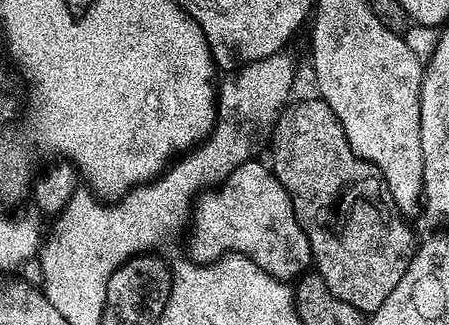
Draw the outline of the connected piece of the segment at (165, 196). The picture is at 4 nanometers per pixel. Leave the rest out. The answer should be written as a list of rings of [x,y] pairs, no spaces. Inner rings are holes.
[[[279,53],[272,57],[262,57],[260,61],[252,61],[251,63],[241,64],[233,69],[227,70],[226,75],[221,76],[220,82],[216,87],[216,107],[220,112],[220,118],[215,122],[214,130],[209,139],[198,144],[189,153],[183,154],[177,161],[171,162],[170,166],[158,176],[157,179],[152,179],[148,183],[142,183],[138,187],[133,187],[131,191],[126,192],[121,199],[117,201],[103,201],[95,196],[94,192],[89,189],[77,189],[72,193],[72,197],[68,201],[68,205],[60,212],[53,220],[54,228],[50,231],[50,236],[45,236],[44,242],[40,247],[40,262],[42,264],[42,281],[40,284],[41,290],[48,297],[48,301],[62,303],[62,275],[106,275],[106,271],[115,271],[125,259],[131,259],[133,255],[150,253],[155,250],[154,243],[158,243],[170,230],[178,231],[182,227],[182,223],[189,224],[192,219],[192,204],[195,202],[196,196],[203,189],[213,188],[215,185],[222,182],[223,179],[229,177],[240,165],[251,162],[255,158],[254,150],[257,149],[257,139],[262,134],[269,132],[273,124],[277,123],[280,112],[291,102],[290,90],[294,87],[294,59],[287,53]]]

